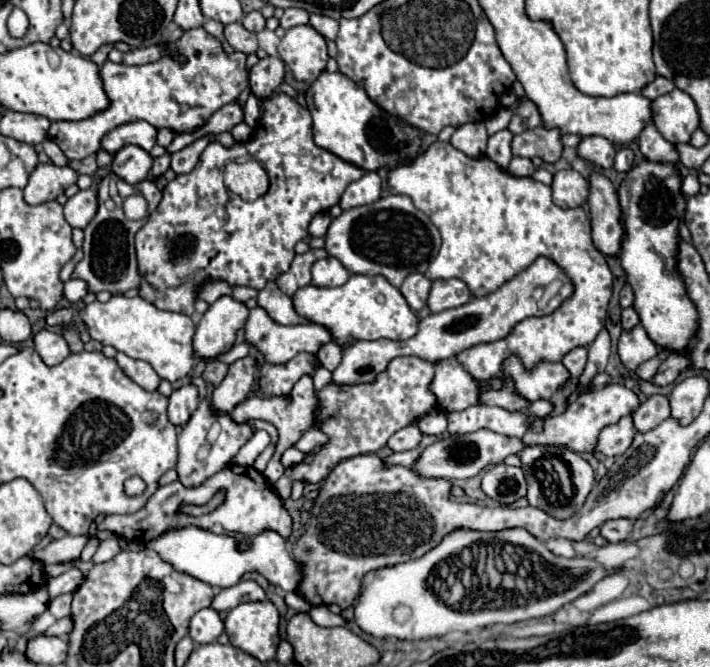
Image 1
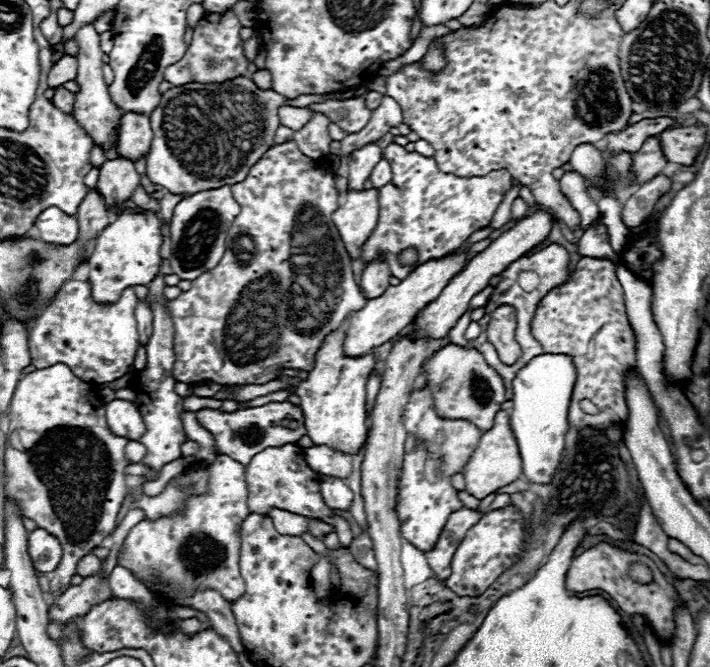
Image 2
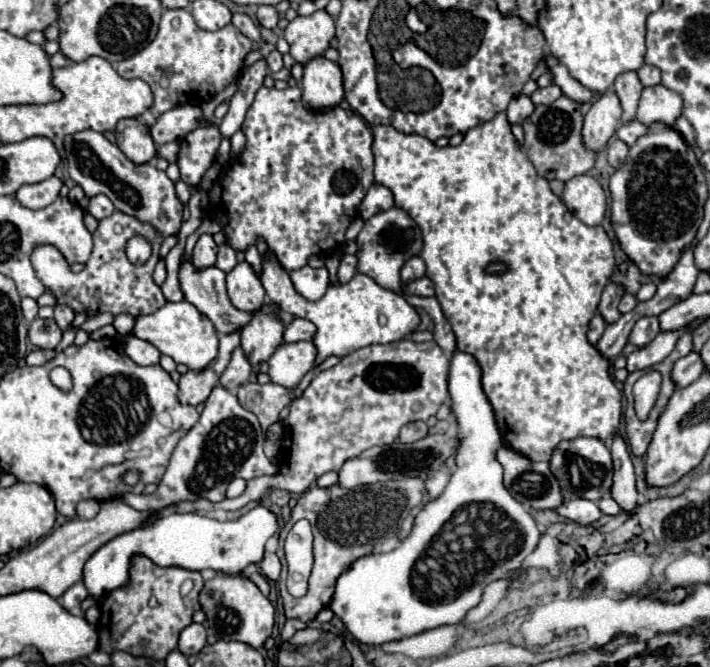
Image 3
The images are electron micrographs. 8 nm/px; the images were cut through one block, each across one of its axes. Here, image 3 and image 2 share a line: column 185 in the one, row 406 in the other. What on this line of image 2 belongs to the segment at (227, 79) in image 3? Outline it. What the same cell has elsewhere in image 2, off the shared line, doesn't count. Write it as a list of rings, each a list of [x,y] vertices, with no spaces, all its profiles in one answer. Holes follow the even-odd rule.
[[[54,364],[50,368],[34,370],[26,374],[12,396],[10,402],[10,432],[6,440],[6,454],[4,454],[4,464],[6,464],[6,496],[14,498],[22,510],[24,516],[32,518],[40,528],[48,530],[52,536],[56,536],[62,544],[64,556],[54,572],[48,574],[50,578],[50,594],[56,598],[60,596],[68,586],[70,578],[76,574],[76,566],[80,558],[90,554],[92,548],[96,548],[116,526],[116,516],[120,512],[122,500],[126,496],[126,466],[130,464],[128,458],[124,456],[128,440],[122,436],[112,436],[106,418],[102,418],[102,408],[104,402],[100,398],[94,400],[98,394],[96,386],[82,382],[72,374],[72,370],[66,364]],[[46,394],[86,394],[82,398],[82,410],[88,412],[78,412],[80,408],[74,410],[74,406],[68,406],[60,398],[48,398]]]

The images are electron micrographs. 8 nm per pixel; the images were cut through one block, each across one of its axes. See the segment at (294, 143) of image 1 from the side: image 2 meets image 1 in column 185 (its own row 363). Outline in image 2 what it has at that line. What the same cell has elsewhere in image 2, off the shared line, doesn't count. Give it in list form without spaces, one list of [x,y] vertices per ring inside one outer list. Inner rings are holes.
[[[290,140],[284,144],[276,144],[272,146],[268,152],[264,152],[264,156],[250,168],[248,176],[240,182],[232,186],[232,194],[234,200],[242,206],[240,216],[236,216],[236,220],[232,222],[232,228],[228,228],[228,238],[226,238],[226,252],[220,260],[220,264],[216,268],[212,268],[212,272],[204,272],[204,276],[198,276],[196,280],[192,280],[192,288],[182,292],[178,298],[170,300],[168,308],[172,312],[172,320],[174,320],[174,378],[186,384],[200,384],[200,382],[216,382],[216,384],[266,384],[268,380],[276,380],[278,374],[282,370],[294,368],[294,370],[306,370],[310,372],[314,368],[314,356],[316,350],[320,348],[324,336],[332,330],[336,330],[342,320],[352,312],[352,310],[360,310],[366,304],[366,298],[362,296],[358,284],[354,282],[352,276],[352,260],[344,248],[344,242],[332,222],[332,212],[338,208],[338,190],[336,190],[336,182],[334,182],[334,174],[330,170],[330,162],[328,160],[312,160],[308,156],[304,156],[298,146]]]

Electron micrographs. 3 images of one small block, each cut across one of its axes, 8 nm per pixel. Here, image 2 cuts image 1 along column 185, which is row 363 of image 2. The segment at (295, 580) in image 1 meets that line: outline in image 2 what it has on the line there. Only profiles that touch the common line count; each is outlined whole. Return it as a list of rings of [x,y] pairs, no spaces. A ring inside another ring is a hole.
[[[540,354],[532,358],[512,382],[514,408],[510,414],[510,426],[520,448],[524,478],[532,484],[550,484],[562,460],[566,432],[570,428],[568,406],[574,382],[576,368],[566,354]]]

